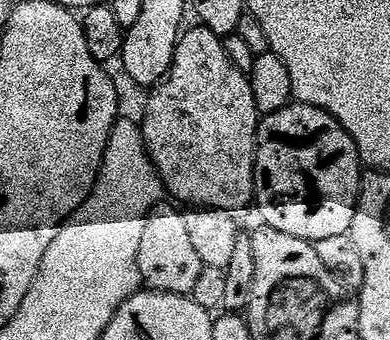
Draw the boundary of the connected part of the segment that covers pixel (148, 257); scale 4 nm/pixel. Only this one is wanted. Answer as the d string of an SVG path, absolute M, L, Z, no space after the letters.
M158 206L147 215L143 233L140 234L138 247L138 269L142 275L142 283L147 289L155 292L174 292L177 296L190 296L196 286L196 278L200 278L204 265L188 239L188 230L184 227L184 215L174 208Z

